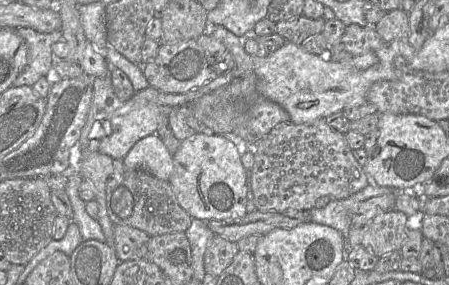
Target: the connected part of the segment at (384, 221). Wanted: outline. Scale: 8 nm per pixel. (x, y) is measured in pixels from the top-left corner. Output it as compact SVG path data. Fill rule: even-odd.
M399 211L377 215L363 227L361 246L377 258L399 251L406 239L407 219Z

